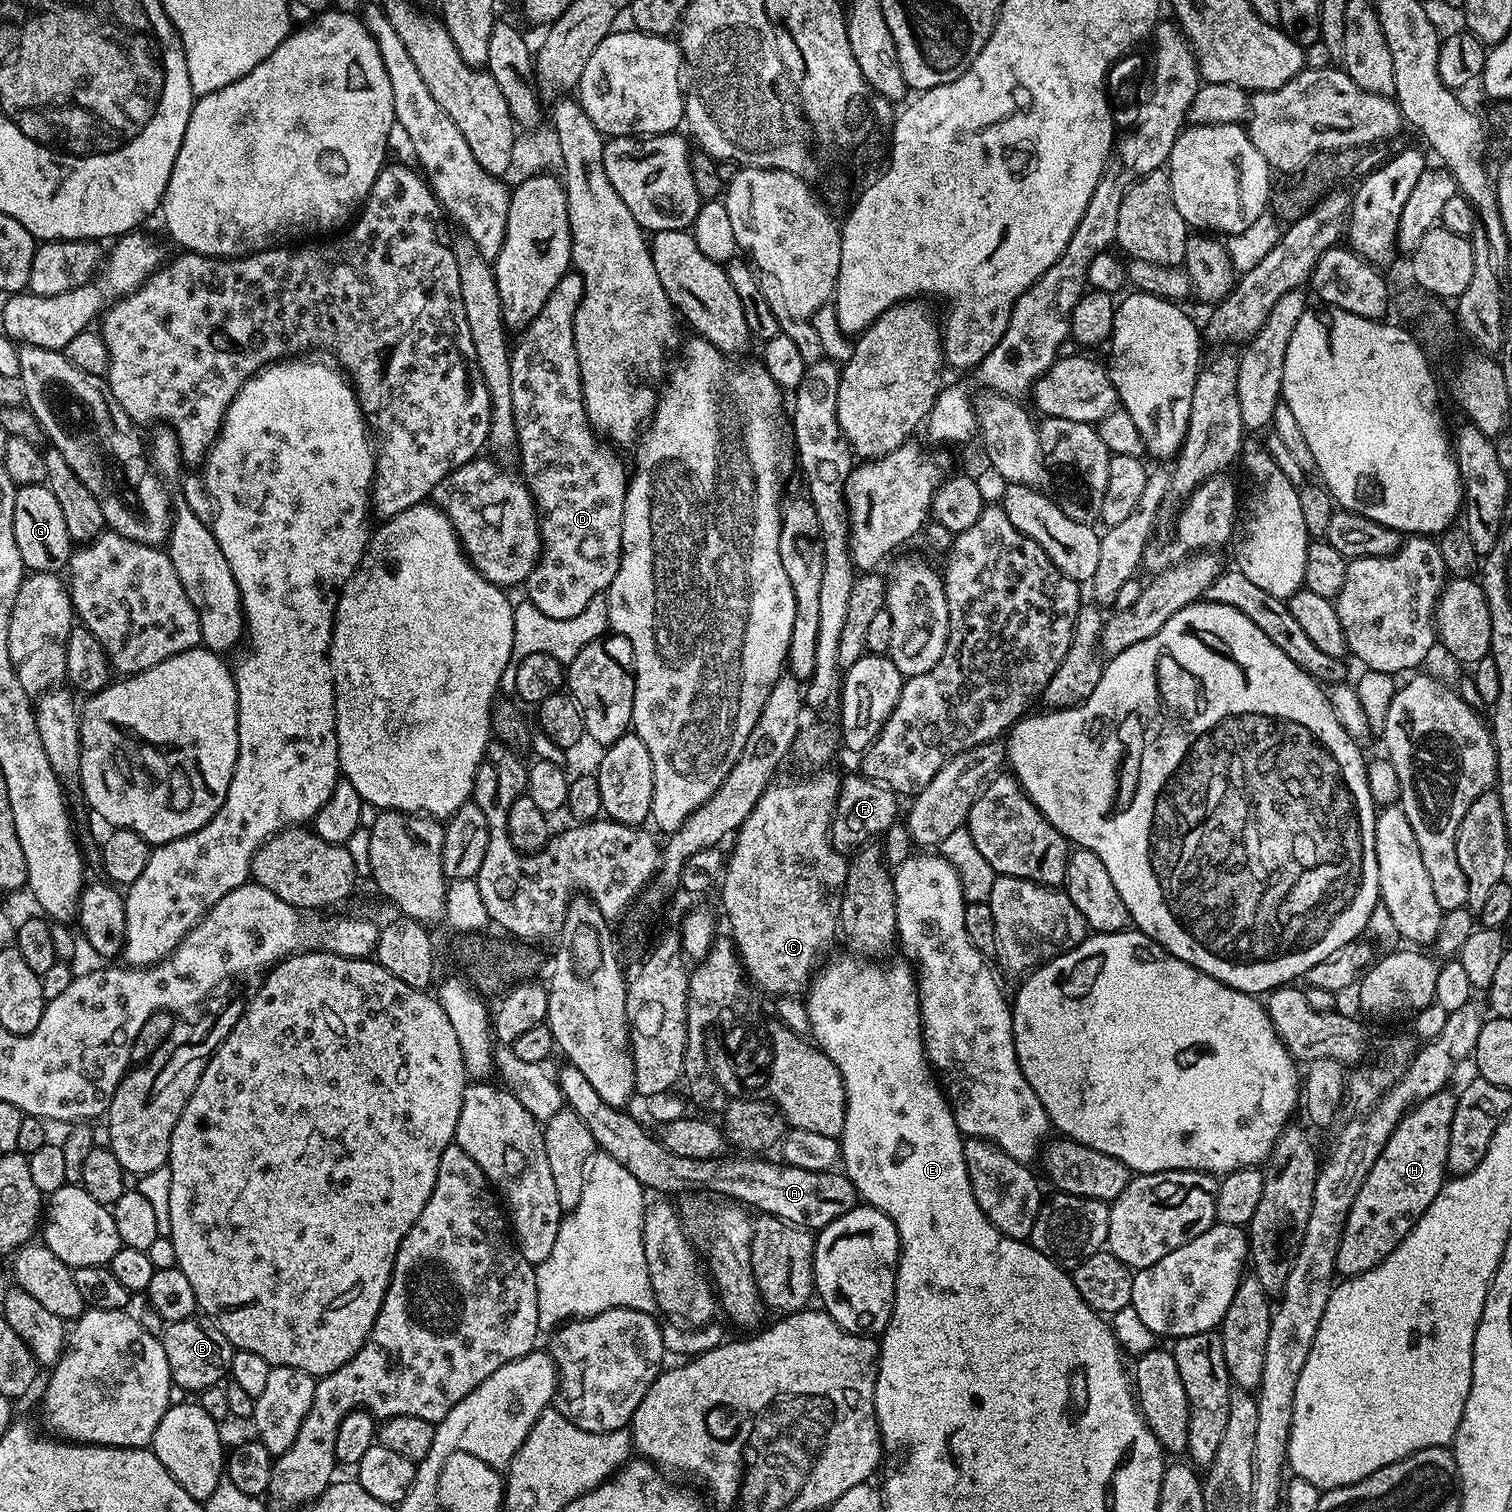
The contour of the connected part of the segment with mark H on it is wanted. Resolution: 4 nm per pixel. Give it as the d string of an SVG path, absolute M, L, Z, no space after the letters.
M1452 1090L1435 1092L1430 1098L1423 1100L1421 1104L1415 1104L1415 1106L1400 1119L1398 1126L1393 1128L1390 1138L1382 1150L1382 1154L1378 1154L1378 1160L1374 1162L1374 1166L1370 1166L1370 1174L1366 1174L1366 1182L1362 1182L1362 1190L1358 1190L1358 1198L1354 1198L1354 1206L1350 1206L1350 1214L1346 1218L1346 1226L1342 1234L1342 1242L1338 1246L1338 1258L1336 1259L1336 1271L1341 1277L1344 1275L1345 1278L1351 1278L1381 1264L1381 1262L1404 1241L1406 1234L1410 1234L1410 1230L1418 1222L1418 1218L1422 1218L1422 1214L1426 1214L1430 1202L1434 1202L1434 1198L1440 1195L1440 1188L1446 1182L1448 1151L1450 1150L1450 1126L1454 1122L1456 1098L1457 1093L1455 1091L1452 1092Z

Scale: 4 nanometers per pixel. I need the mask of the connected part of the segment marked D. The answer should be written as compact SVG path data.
M569 270L558 286L554 286L550 298L546 298L546 306L542 306L538 318L519 333L520 341L511 345L510 390L514 402L518 464L524 467L522 479L536 503L540 521L540 556L526 581L526 600L547 618L556 619L574 618L596 595L605 595L610 582L614 582L622 555L622 518L630 479L626 468L624 472L623 462L611 452L613 449L607 443L598 439L584 413L580 363L572 329L574 314L583 296L584 283L580 273Z

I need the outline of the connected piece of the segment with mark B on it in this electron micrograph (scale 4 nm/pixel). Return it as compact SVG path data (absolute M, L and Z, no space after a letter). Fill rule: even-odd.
M194 1315L182 1322L168 1324L163 1329L162 1343L172 1383L177 1389L185 1388L188 1392L199 1394L208 1387L219 1385L229 1375L234 1349L226 1334L222 1334L220 1327L211 1319Z

